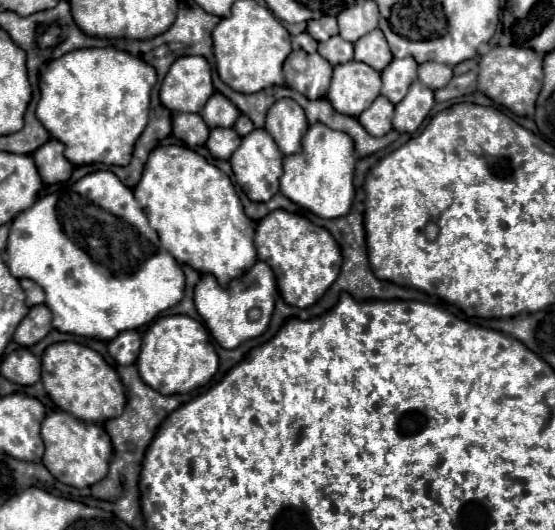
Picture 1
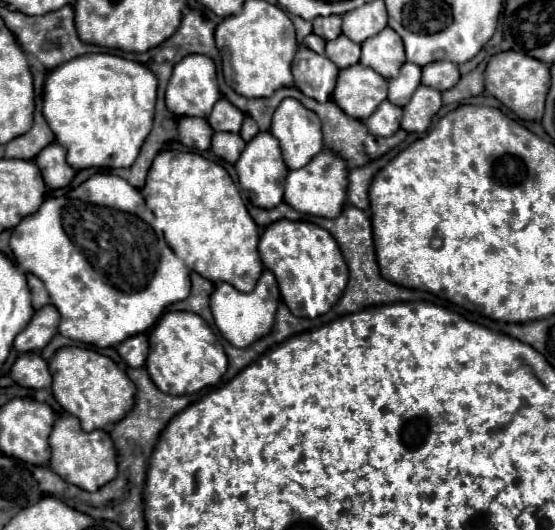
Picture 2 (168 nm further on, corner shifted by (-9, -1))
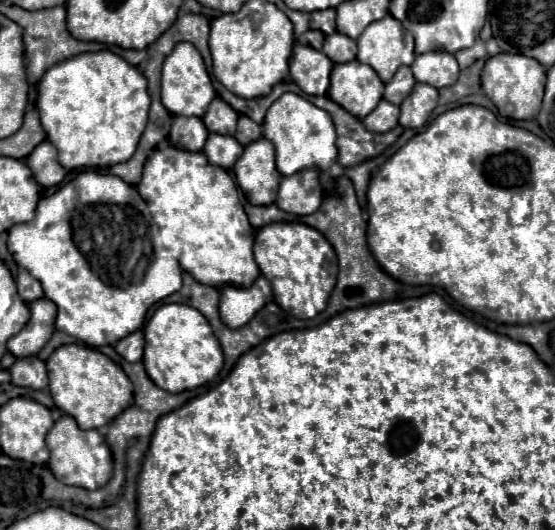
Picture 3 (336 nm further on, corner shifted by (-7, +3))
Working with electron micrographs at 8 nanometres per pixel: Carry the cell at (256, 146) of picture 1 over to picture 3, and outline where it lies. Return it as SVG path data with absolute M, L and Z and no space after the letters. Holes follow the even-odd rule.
M259 138L245 146L233 172L239 188L251 204L263 206L277 200L281 174L275 166L275 146L267 138Z

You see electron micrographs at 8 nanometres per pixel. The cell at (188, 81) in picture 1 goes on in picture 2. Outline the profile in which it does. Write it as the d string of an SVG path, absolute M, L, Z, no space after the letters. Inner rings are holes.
M189 54L181 62L173 66L173 74L169 78L169 86L165 92L167 110L175 116L199 116L207 118L211 114L213 104L221 98L219 86L217 86L217 72L215 64L209 56L203 54Z

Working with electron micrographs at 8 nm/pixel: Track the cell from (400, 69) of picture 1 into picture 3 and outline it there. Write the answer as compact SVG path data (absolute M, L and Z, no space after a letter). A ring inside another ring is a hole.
M401 66L401 70L397 70L397 74L385 84L383 98L393 104L401 104L405 96L413 90L413 86L415 86L415 78L411 72L411 66Z

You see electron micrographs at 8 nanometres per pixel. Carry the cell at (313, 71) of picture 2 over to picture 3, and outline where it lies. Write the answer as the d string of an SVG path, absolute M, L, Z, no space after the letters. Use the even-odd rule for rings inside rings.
M303 44L293 46L291 78L305 94L327 94L333 62L319 50Z

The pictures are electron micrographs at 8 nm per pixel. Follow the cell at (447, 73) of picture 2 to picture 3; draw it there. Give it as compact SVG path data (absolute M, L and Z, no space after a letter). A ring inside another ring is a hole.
M425 52L415 58L411 64L413 76L417 82L431 84L435 88L451 86L459 76L459 66L453 54L449 52Z

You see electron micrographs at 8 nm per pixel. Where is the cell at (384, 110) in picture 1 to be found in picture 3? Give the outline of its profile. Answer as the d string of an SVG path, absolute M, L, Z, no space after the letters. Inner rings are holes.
M381 100L377 108L369 116L365 116L363 122L371 132L389 132L391 128L397 126L397 120L399 120L399 106Z

